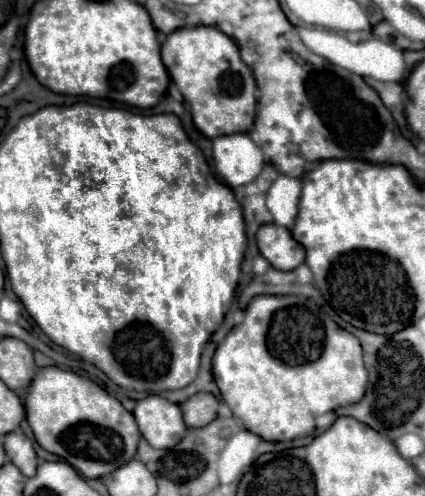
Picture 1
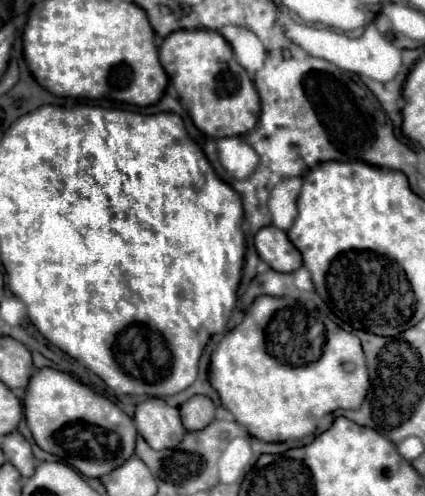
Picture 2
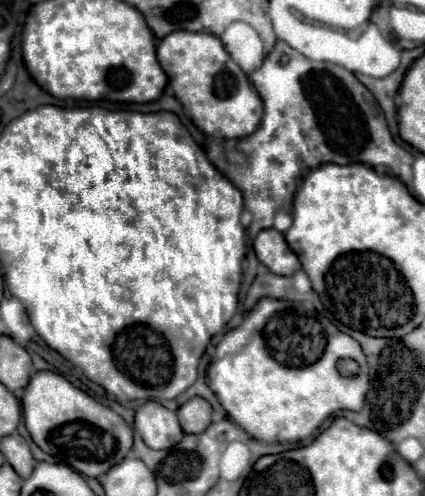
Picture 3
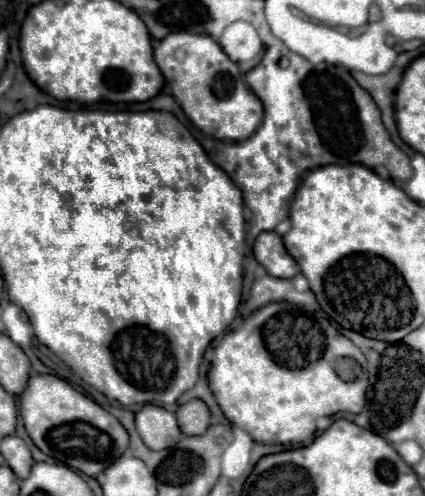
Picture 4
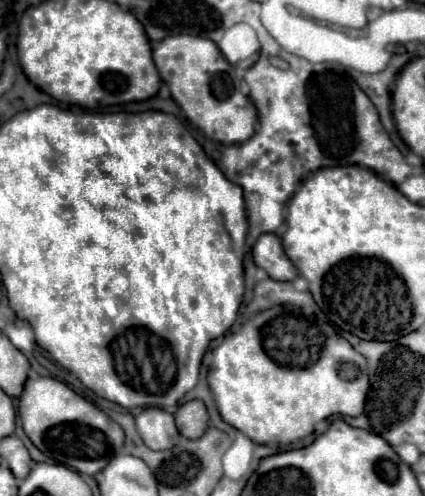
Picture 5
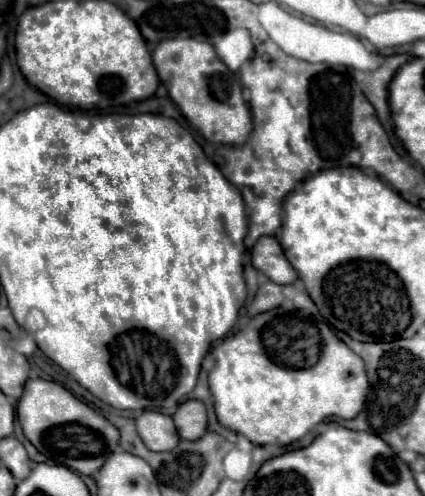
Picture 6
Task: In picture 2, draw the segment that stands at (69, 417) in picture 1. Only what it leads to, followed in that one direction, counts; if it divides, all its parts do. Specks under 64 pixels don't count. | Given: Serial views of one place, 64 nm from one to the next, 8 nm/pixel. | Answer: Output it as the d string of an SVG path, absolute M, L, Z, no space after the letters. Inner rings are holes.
M40 368L26 388L24 414L36 444L86 478L100 478L134 454L138 432L132 418L112 400L74 380L66 372Z

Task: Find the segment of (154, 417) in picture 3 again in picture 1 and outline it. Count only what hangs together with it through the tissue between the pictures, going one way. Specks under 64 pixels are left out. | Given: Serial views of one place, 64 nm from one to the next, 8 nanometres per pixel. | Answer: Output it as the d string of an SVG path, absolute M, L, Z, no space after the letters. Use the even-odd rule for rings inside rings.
M148 394L146 398L138 400L134 418L142 436L152 448L172 448L188 430L182 420L180 406L160 394Z

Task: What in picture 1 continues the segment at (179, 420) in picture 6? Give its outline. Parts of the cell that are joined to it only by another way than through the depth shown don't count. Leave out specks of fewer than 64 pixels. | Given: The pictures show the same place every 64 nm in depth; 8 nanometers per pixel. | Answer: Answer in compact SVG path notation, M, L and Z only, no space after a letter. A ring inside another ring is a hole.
M198 392L198 394L190 396L186 402L180 404L180 408L184 412L186 426L188 428L202 428L202 426L210 424L216 418L218 404L220 402L208 392Z

